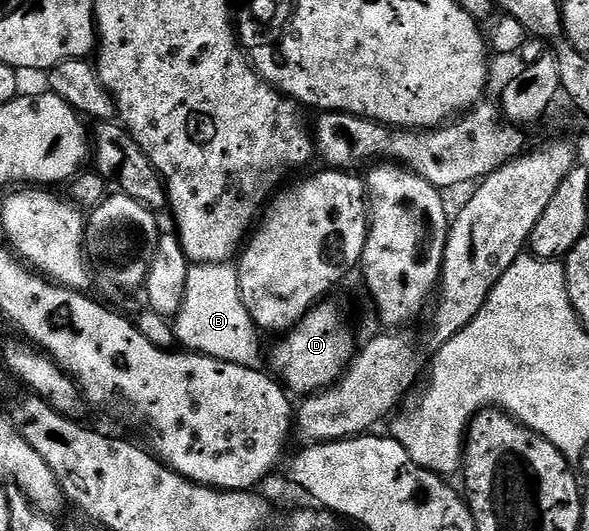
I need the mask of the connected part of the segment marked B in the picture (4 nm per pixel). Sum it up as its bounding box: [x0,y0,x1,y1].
[172,264,262,368]

